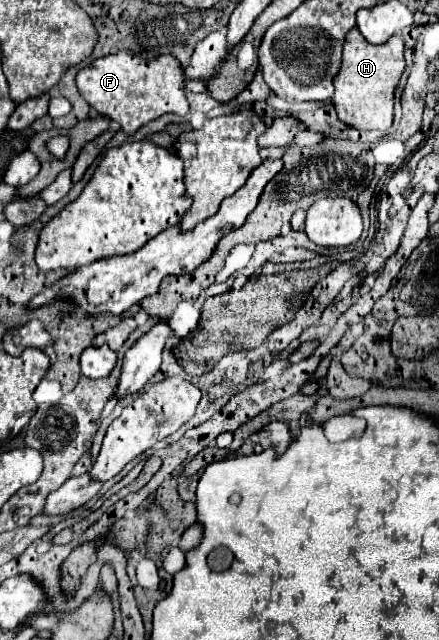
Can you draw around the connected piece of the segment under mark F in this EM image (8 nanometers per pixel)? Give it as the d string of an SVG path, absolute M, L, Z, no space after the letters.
M133 51L111 53L91 61L77 73L77 89L99 115L117 121L127 135L133 135L141 125L165 113L189 113L189 103L183 93L183 69L171 55L141 57Z

